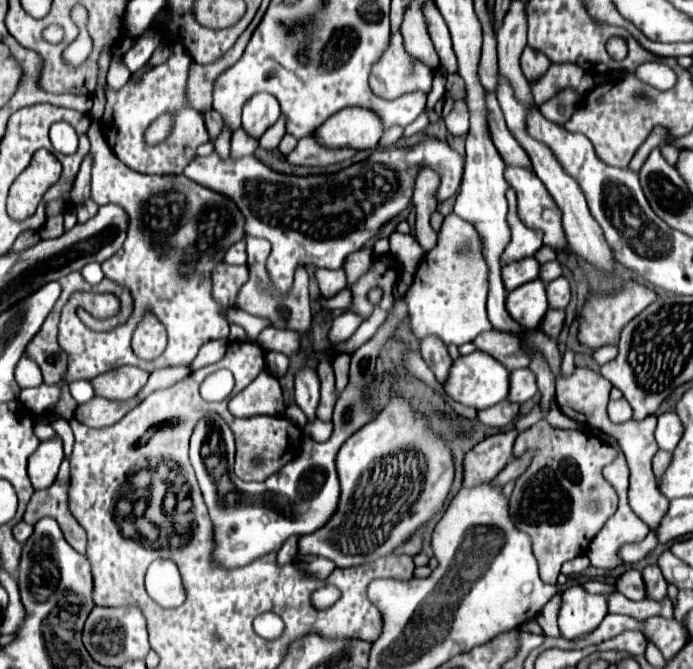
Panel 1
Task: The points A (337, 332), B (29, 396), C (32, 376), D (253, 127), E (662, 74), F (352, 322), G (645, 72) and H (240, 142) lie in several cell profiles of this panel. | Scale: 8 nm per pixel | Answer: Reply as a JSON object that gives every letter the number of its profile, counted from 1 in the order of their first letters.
{"A":1,"B":2,"C":3,"D":4,"E":5,"F":1,"G":5,"H":6}

